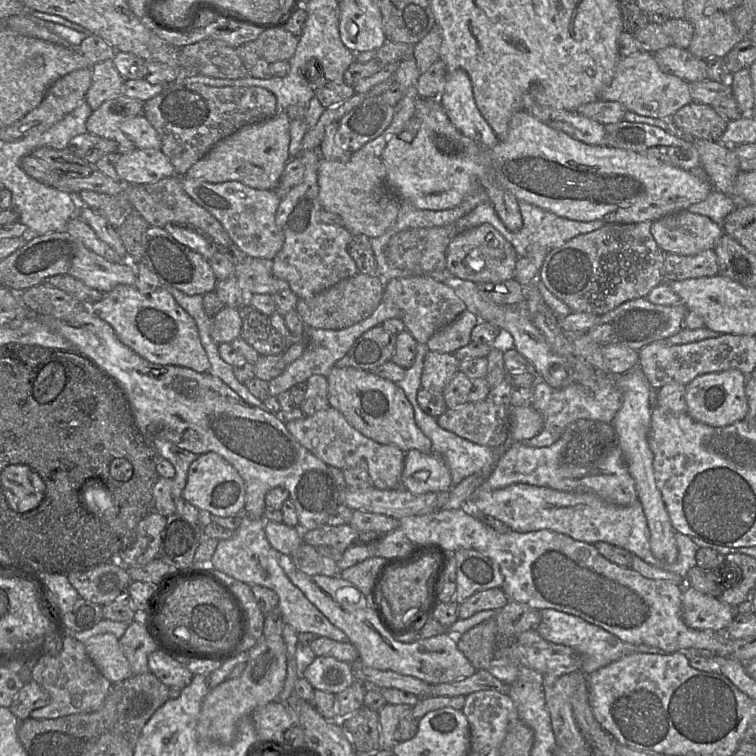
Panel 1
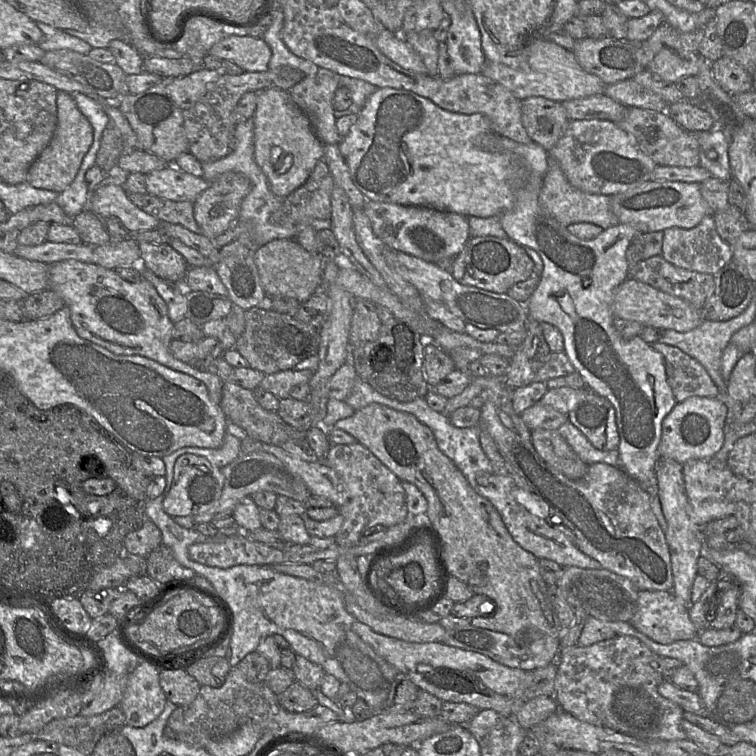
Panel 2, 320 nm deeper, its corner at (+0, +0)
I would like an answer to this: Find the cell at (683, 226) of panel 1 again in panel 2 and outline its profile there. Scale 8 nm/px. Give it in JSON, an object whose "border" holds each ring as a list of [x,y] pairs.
{"border":[[[705,216],[697,226],[691,229],[678,227],[665,229],[661,257],[679,268],[714,276],[733,260],[733,252],[731,245],[718,234],[713,217]]]}

